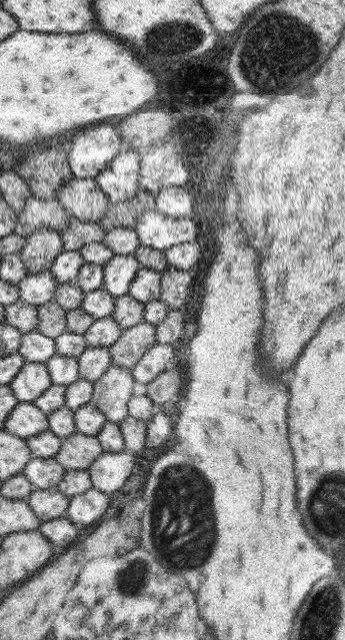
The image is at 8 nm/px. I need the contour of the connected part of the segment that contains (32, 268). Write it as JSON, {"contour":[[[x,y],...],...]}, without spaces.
{"contour":[[[42,227],[26,236],[19,257],[28,274],[31,275],[50,270],[54,259],[63,250],[64,243],[59,231]]]}

